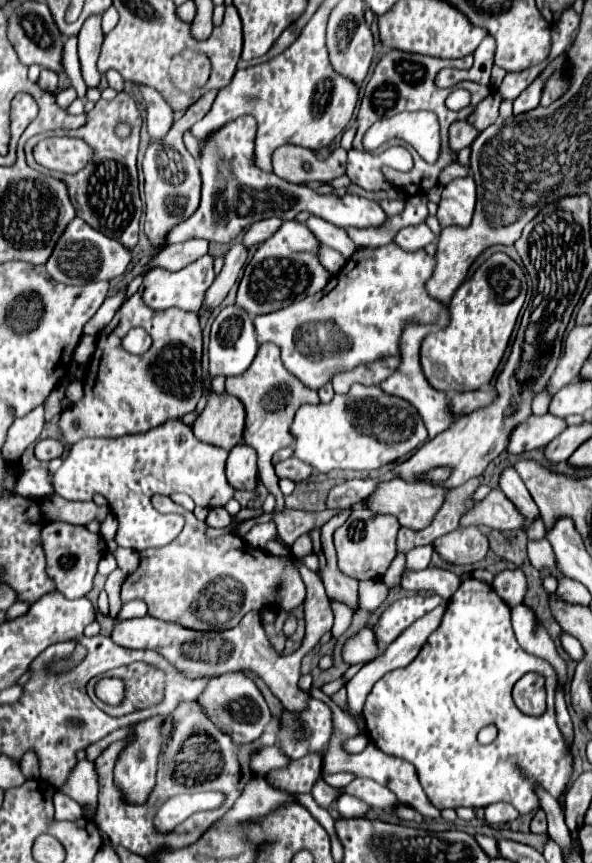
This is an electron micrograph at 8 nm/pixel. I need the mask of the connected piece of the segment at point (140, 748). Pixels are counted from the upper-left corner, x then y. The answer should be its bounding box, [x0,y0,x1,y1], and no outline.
[86,715,170,805]

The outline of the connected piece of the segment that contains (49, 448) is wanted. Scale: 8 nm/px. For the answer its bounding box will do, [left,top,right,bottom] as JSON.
[34,439,64,461]

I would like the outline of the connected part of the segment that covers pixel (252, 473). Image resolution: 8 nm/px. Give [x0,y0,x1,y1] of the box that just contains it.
[226,443,256,491]

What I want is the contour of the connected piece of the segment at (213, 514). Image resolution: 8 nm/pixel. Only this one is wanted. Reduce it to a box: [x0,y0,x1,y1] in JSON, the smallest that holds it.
[210,507,232,529]

